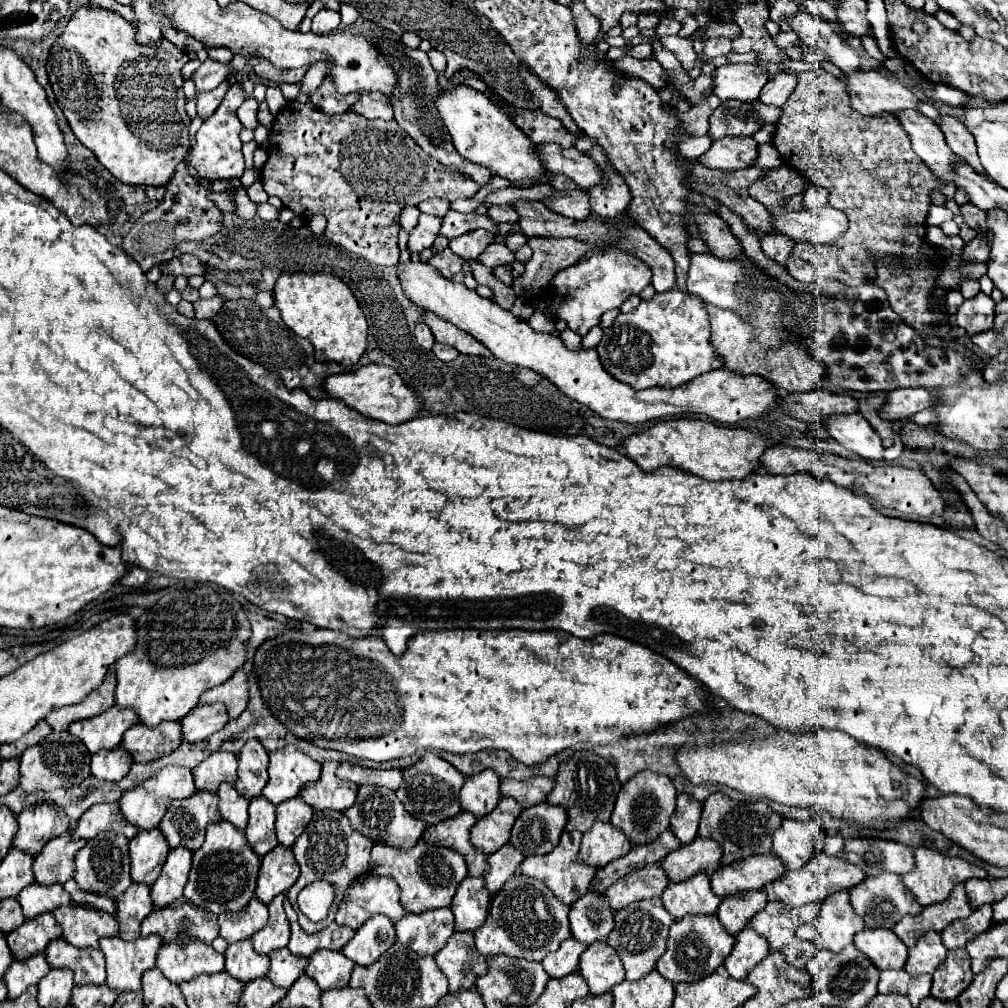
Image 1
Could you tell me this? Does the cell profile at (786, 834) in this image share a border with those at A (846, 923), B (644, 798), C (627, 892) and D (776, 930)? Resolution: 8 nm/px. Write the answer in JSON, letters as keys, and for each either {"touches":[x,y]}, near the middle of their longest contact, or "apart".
{"A":"apart","B":"apart","C":"apart","D":"apart"}

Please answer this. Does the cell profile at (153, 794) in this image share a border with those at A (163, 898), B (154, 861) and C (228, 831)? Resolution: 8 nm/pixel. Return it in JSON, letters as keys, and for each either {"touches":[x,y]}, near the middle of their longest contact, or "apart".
{"A":"apart","B":{"touches":[148,829]},"C":"apart"}

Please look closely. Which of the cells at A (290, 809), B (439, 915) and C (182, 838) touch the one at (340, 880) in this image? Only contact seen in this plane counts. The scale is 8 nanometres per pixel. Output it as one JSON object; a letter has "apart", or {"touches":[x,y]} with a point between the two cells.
{"A":{"touches":[304,830]},"B":"apart","C":"apart"}

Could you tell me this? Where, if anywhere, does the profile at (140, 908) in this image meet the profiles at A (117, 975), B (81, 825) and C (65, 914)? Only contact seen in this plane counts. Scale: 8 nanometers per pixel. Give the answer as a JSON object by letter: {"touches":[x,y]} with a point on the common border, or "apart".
{"A":{"touches":[128,940]},"B":"apart","C":{"touches":[117,924]}}

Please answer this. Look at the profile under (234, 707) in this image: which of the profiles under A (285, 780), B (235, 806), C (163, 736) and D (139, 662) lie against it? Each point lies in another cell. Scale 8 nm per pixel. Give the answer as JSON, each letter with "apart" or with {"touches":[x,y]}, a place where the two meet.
{"A":"apart","B":"apart","C":"apart","D":{"touches":[217,685]}}

